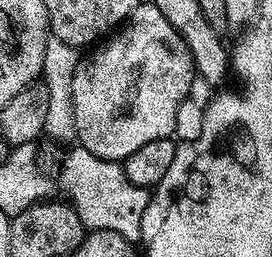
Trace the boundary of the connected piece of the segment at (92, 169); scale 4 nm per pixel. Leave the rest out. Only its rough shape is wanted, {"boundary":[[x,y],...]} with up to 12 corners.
{"boundary":[[83,148],[61,195],[89,231],[139,239],[149,191]]}

